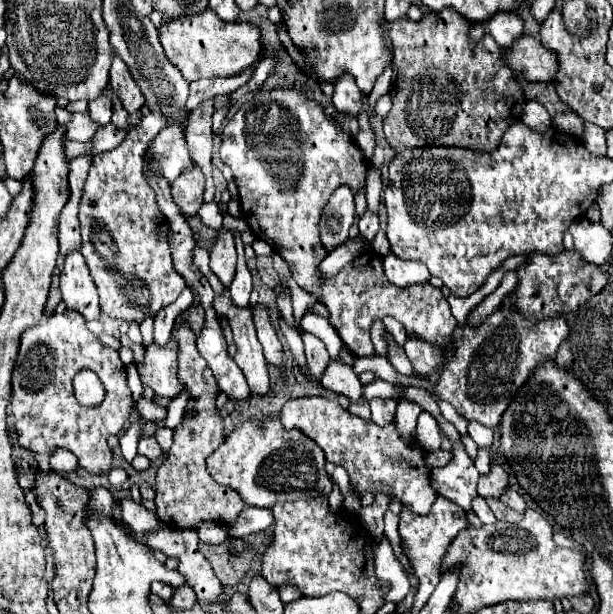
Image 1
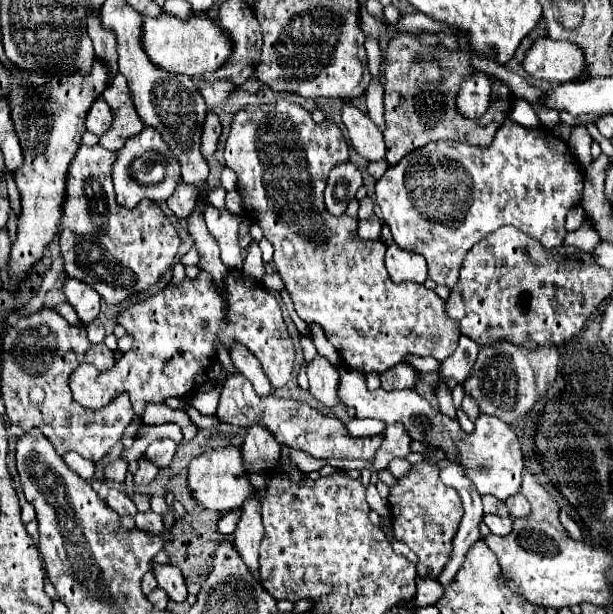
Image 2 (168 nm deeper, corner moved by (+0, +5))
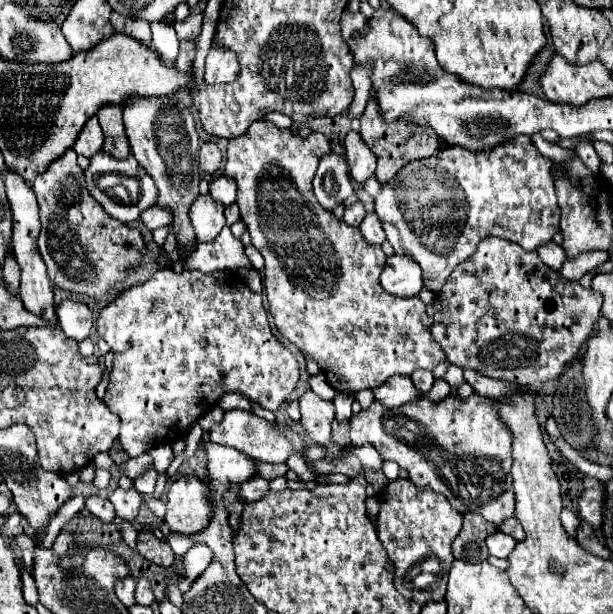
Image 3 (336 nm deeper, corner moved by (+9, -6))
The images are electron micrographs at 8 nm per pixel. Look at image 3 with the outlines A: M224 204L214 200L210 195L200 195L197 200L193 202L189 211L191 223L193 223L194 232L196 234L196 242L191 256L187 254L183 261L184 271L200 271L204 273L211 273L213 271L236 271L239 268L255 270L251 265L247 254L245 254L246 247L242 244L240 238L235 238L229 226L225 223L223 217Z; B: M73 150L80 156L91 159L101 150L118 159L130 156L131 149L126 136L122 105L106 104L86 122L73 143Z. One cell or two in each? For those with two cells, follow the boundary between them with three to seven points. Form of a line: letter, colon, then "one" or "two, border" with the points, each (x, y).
A: two, border (225, 224), (214, 239), (197, 243)
B: two, border (96, 115), (103, 135), (102, 149)

